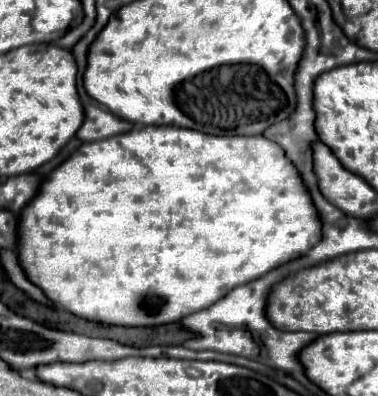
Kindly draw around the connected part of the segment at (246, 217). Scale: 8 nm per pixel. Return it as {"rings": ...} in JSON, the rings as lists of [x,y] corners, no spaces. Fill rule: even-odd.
{"rings":[[[143,127],[137,131],[121,133],[117,137],[109,137],[105,141],[83,143],[65,163],[49,173],[49,181],[45,181],[45,189],[41,189],[41,197],[21,213],[21,249],[19,261],[25,269],[31,283],[43,289],[43,293],[51,301],[59,301],[73,315],[109,323],[109,325],[161,325],[179,321],[191,313],[207,309],[217,299],[225,297],[231,289],[255,281],[269,273],[275,267],[289,263],[311,251],[315,243],[321,241],[321,217],[305,189],[303,177],[293,169],[293,161],[285,157],[285,151],[275,141],[267,137],[217,137],[205,135],[199,131],[189,131],[183,127]]]}

